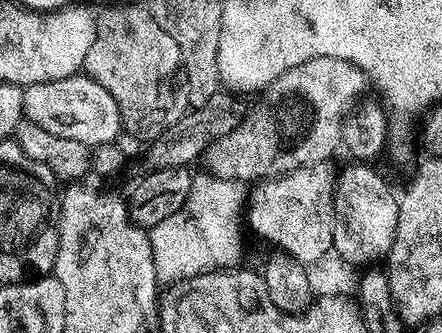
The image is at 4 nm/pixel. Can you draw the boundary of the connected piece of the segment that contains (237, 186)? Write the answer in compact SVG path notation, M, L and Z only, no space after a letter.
M211 177L207 179L204 185L196 184L189 193L186 194L187 206L179 209L176 213L171 213L168 217L163 217L156 223L152 229L149 229L149 238L151 242L151 255L155 264L155 276L160 282L174 283L176 281L185 281L189 277L196 277L198 273L214 273L216 271L226 271L232 267L238 266L239 261L243 257L243 225L245 229L245 206L249 201L249 193L247 197L248 186L241 181L223 181L219 177Z

